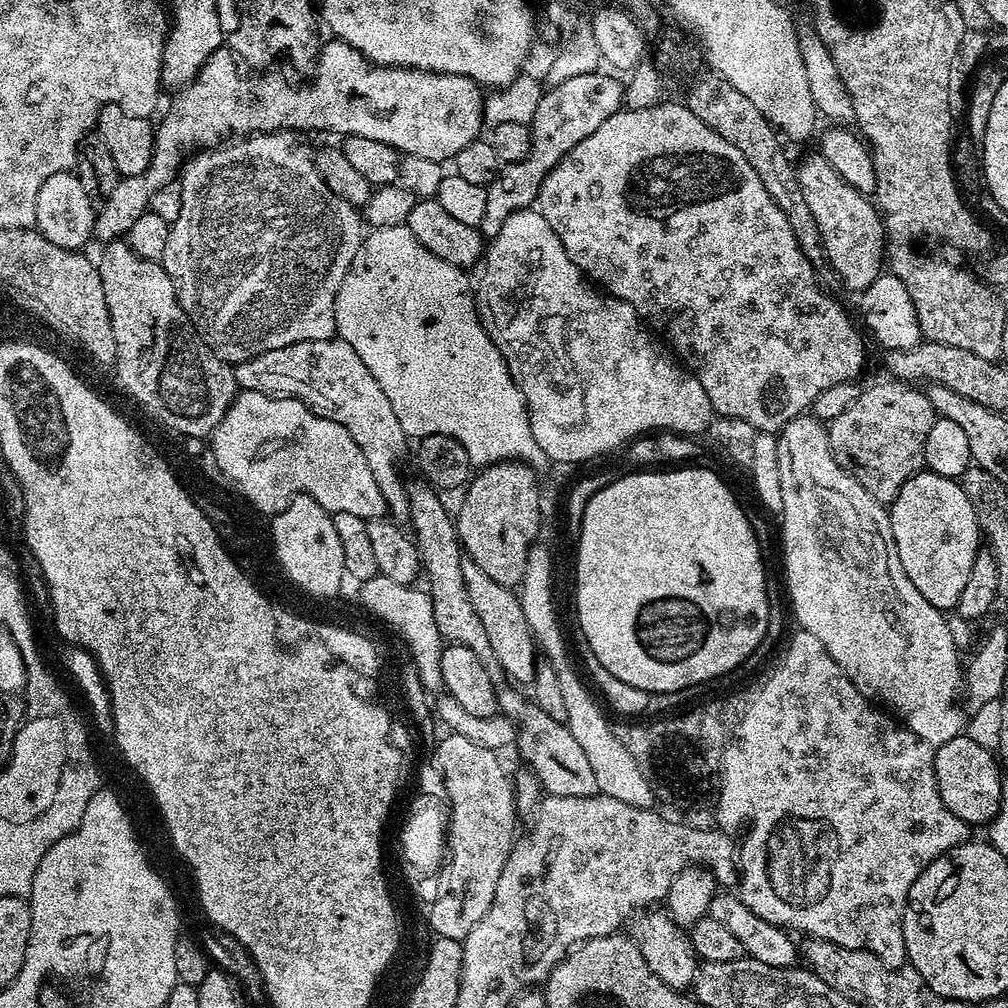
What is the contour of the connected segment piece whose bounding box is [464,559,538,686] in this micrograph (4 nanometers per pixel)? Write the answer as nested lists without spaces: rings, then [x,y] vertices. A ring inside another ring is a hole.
[[[465,559],[464,577],[468,583],[470,602],[474,602],[474,610],[478,610],[482,630],[486,630],[486,638],[490,638],[490,646],[500,663],[500,672],[507,673],[524,686],[531,685],[537,677],[538,645],[526,622],[526,614],[522,614],[519,595],[513,589],[494,582],[494,578],[482,574],[473,560]]]

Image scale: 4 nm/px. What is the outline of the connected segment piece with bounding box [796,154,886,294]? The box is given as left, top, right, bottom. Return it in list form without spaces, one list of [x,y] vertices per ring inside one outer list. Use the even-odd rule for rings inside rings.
[[[813,154],[809,160],[804,160],[796,168],[796,177],[802,188],[802,198],[806,198],[806,206],[810,206],[810,214],[817,223],[820,242],[824,247],[826,264],[836,271],[836,276],[848,288],[853,288],[856,294],[863,292],[870,282],[877,280],[886,264],[886,233],[882,213],[867,195],[860,193],[844,181],[830,166],[830,162],[819,154]]]

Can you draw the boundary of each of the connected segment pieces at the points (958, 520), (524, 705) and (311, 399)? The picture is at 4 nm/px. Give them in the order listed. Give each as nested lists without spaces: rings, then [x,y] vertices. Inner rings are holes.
[[[921,470],[904,483],[890,505],[890,515],[898,562],[902,562],[906,578],[914,582],[914,590],[930,606],[955,609],[970,578],[970,566],[982,548],[979,522],[960,484],[951,476]]]
[[[501,691],[498,696],[498,708],[505,712],[507,719],[515,724],[518,731],[514,741],[514,748],[520,751],[525,760],[527,771],[533,772],[541,789],[549,796],[562,798],[586,798],[599,793],[597,779],[594,778],[593,767],[589,759],[578,746],[574,734],[570,734],[567,723],[559,724],[550,718],[550,714],[536,705],[531,699],[519,696],[516,692]]]
[[[339,338],[294,342],[235,365],[234,371],[241,389],[291,396],[304,401],[319,416],[341,424],[350,438],[358,442],[374,474],[374,482],[378,482],[378,490],[388,503],[388,512],[396,518],[407,517],[408,494],[402,480],[400,484],[400,468],[396,465],[404,456],[406,437],[394,406],[390,406],[390,398],[382,394],[382,386],[374,382],[374,374],[354,354],[354,346]]]

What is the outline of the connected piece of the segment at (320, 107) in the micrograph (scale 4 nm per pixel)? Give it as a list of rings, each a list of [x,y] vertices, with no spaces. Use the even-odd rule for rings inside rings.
[[[332,38],[321,47],[320,55],[314,61],[314,71],[311,73],[308,88],[295,88],[290,81],[284,76],[260,76],[264,74],[252,74],[247,80],[242,73],[236,69],[238,60],[235,55],[227,47],[221,46],[217,48],[213,56],[208,57],[208,61],[200,67],[200,73],[191,80],[189,84],[179,89],[176,101],[172,104],[172,109],[164,116],[161,124],[155,125],[156,141],[154,142],[154,154],[150,158],[150,166],[146,166],[146,170],[137,176],[125,176],[119,182],[114,190],[114,194],[110,194],[110,198],[106,198],[106,202],[99,205],[96,214],[96,226],[94,229],[95,239],[100,242],[111,242],[127,237],[128,231],[134,226],[134,222],[138,222],[138,218],[143,212],[149,211],[152,199],[159,194],[163,188],[173,187],[177,183],[178,177],[181,175],[182,169],[186,163],[186,155],[184,152],[191,153],[193,150],[211,150],[217,146],[223,145],[225,142],[231,141],[233,138],[243,138],[245,136],[258,136],[266,132],[279,132],[281,130],[291,130],[297,134],[305,134],[304,132],[340,132],[341,137],[361,136],[362,138],[374,138],[374,142],[386,142],[389,146],[396,149],[397,152],[404,156],[417,156],[418,158],[430,158],[441,162],[451,161],[458,154],[458,150],[462,150],[462,146],[470,146],[470,142],[474,142],[480,135],[480,127],[486,124],[485,119],[485,101],[486,96],[480,92],[481,85],[471,80],[469,76],[455,76],[454,74],[446,74],[445,72],[423,72],[420,68],[393,68],[391,66],[377,66],[372,61],[367,60],[362,53],[354,46],[350,46],[345,40]]]

